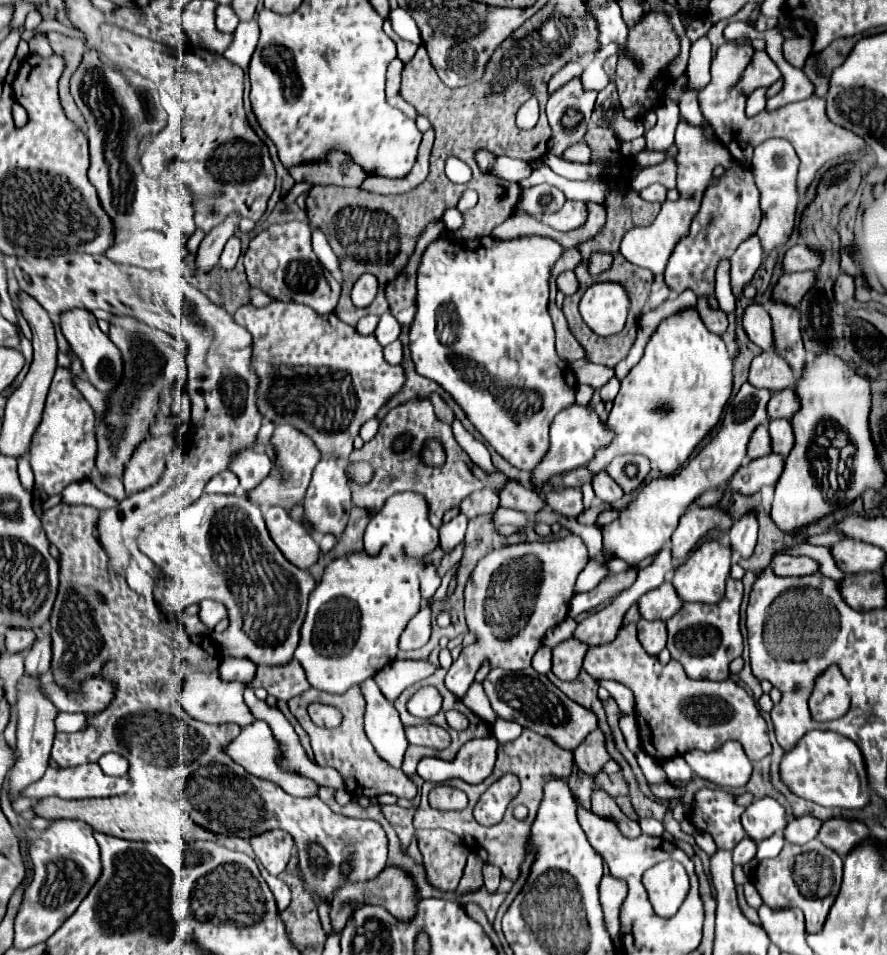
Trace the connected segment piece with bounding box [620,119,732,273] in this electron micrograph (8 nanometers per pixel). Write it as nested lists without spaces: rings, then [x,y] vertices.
[[[680,119],[675,131],[675,143],[678,146],[676,156],[677,165],[677,189],[680,191],[680,199],[676,203],[664,203],[658,217],[654,219],[652,225],[640,227],[640,229],[630,229],[622,243],[620,243],[620,253],[634,265],[650,269],[652,273],[664,273],[666,261],[680,237],[688,233],[688,225],[692,217],[700,211],[700,201],[704,195],[704,189],[712,180],[712,169],[716,165],[724,165],[727,169],[732,163],[732,155],[720,141],[708,141],[704,139],[702,127],[694,127],[686,120]]]

